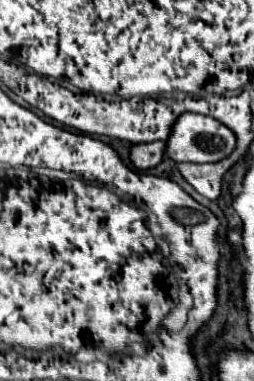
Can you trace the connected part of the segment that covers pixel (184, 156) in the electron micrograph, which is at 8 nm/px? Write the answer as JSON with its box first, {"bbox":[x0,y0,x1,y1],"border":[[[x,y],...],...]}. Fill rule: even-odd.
{"bbox":[166,113,236,163],"border":[[[184,113],[178,117],[166,145],[166,155],[176,163],[218,163],[236,149],[236,135],[218,119],[198,113]]]}

